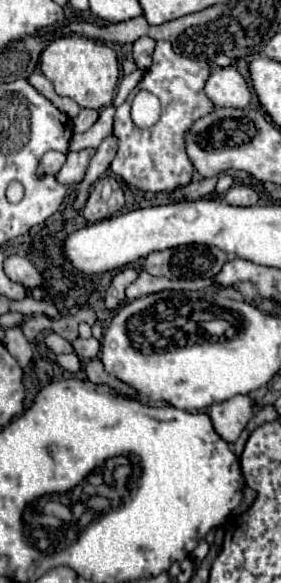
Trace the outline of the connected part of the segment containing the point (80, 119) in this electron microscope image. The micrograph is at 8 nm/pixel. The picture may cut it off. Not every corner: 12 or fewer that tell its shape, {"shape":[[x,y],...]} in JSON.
{"shape":[[87,108],[71,120],[73,132],[83,134],[95,124],[95,110]]}

